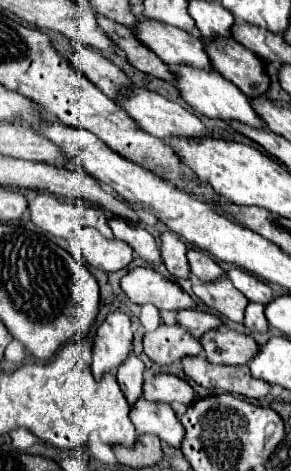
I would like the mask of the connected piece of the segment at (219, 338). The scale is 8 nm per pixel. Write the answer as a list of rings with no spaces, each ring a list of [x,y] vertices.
[[[228,327],[210,329],[200,337],[204,355],[210,363],[220,365],[242,365],[256,355],[256,341],[244,333]]]

